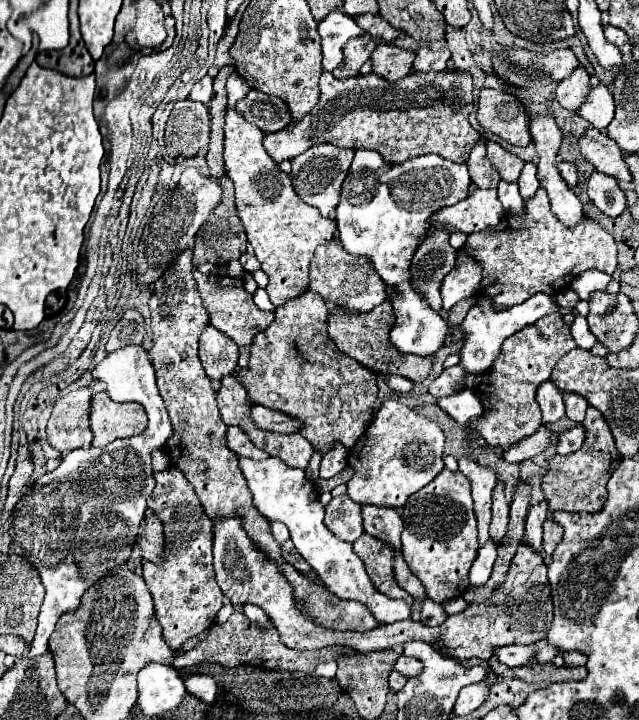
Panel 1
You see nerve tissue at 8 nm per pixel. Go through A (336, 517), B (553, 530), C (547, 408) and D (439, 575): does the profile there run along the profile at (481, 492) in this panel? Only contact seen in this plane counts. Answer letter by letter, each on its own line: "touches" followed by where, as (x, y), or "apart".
A: apart
B: apart
C: apart
D: touches (472, 505)

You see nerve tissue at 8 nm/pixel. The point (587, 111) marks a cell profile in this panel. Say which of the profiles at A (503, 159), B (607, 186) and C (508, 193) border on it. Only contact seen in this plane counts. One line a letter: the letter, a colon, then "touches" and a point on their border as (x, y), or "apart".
A: apart
B: apart
C: apart

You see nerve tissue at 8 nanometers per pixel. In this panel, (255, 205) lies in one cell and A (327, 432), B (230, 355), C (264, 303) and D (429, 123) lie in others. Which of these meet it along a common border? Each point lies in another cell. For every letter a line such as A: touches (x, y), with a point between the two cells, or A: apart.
A: touches (291, 299)
B: apart
C: touches (269, 297)
D: touches (267, 152)

